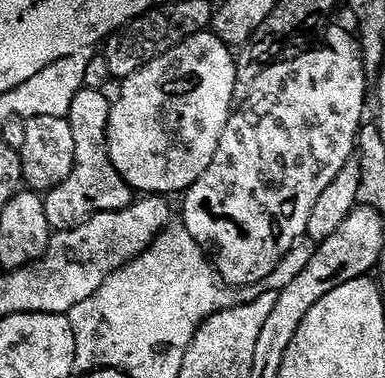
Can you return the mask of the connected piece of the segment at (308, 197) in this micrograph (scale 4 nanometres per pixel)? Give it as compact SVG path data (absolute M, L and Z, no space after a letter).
M328 25L322 31L324 34L319 46L305 51L304 54L297 55L296 58L289 59L288 62L283 62L284 60L272 61L270 66L266 66L259 73L257 80L249 88L247 99L238 103L231 119L225 124L225 132L221 132L217 152L213 156L213 164L209 164L209 168L205 168L201 177L182 195L183 218L181 218L181 225L189 232L189 236L193 236L193 240L197 240L203 253L210 258L215 271L225 279L229 286L242 288L257 284L261 280L265 280L265 276L269 276L273 272L273 268L277 268L277 264L281 264L283 257L295 247L296 242L306 235L309 212L313 212L313 204L317 204L321 192L325 192L325 188L329 188L329 184L333 184L337 172L341 172L341 168L345 168L345 164L352 161L353 155L356 153L359 127L365 122L363 105L366 102L368 105L369 102L369 79L363 63L363 49L359 47L359 39L352 31L350 34L343 26L330 26Z

